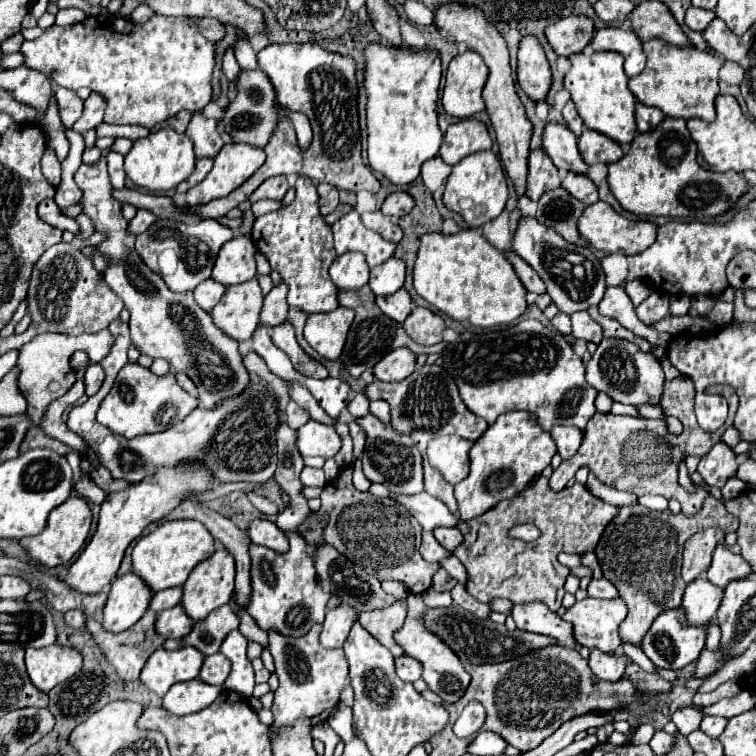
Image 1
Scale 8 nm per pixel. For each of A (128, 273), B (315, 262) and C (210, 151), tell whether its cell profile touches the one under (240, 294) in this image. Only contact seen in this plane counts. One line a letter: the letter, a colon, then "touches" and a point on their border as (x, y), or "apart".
A: touches (221, 329)
B: apart
C: apart

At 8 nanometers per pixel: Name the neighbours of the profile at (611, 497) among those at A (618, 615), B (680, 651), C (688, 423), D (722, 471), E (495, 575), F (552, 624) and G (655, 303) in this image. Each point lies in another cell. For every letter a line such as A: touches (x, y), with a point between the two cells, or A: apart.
A: apart
B: apart
C: touches (612, 487)
D: apart
E: touches (600, 498)
F: apart
G: apart

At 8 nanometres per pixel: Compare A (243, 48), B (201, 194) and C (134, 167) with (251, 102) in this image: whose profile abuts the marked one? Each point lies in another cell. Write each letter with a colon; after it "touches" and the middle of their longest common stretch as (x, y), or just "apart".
A: touches (249, 69)
B: touches (248, 144)
C: apart

